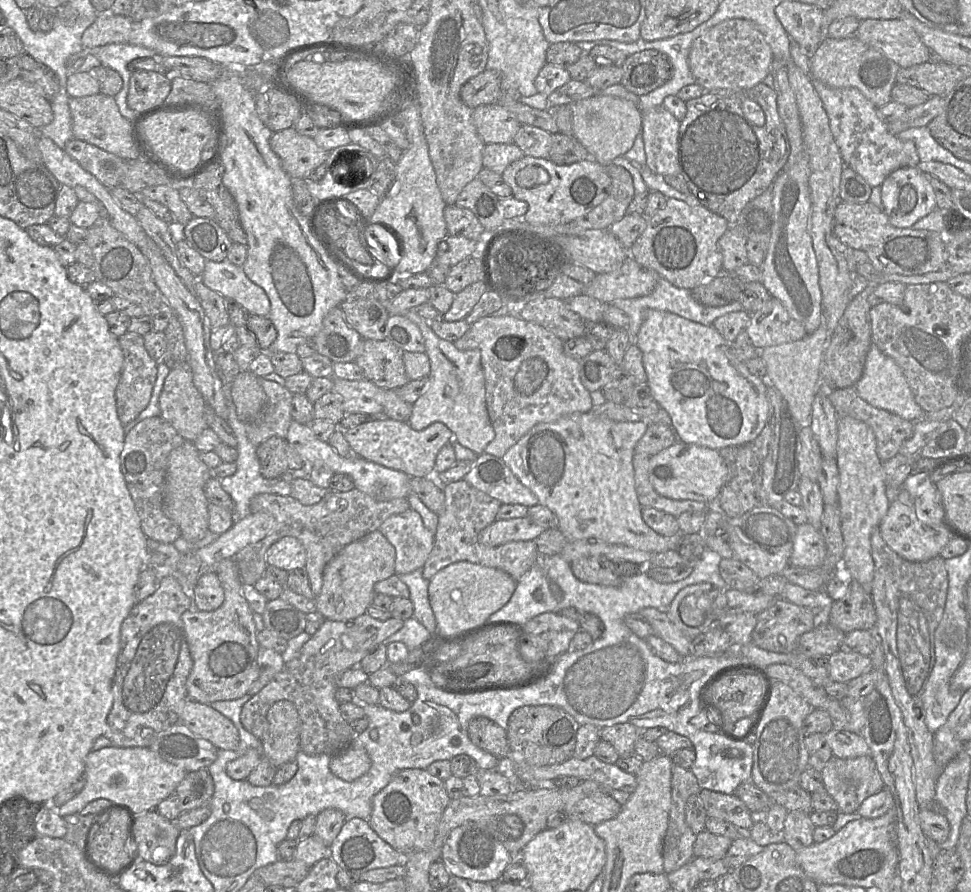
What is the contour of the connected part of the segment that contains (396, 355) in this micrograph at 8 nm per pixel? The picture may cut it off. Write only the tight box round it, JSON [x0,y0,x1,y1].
[355,340,410,390]

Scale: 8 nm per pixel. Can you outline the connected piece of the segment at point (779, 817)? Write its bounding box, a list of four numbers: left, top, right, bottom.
[737,803,787,847]

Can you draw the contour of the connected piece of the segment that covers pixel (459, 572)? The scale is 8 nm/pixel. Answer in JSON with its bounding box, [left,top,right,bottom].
[428,561,517,635]

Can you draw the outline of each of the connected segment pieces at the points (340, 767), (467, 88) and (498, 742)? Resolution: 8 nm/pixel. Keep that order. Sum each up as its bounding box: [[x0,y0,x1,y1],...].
[[329,740,371,782],[460,69,501,109],[468,717,509,759]]

